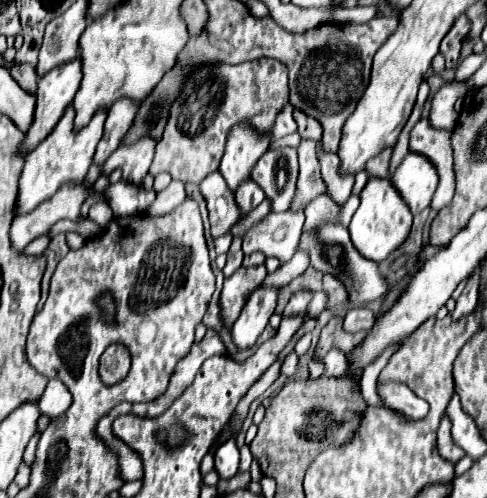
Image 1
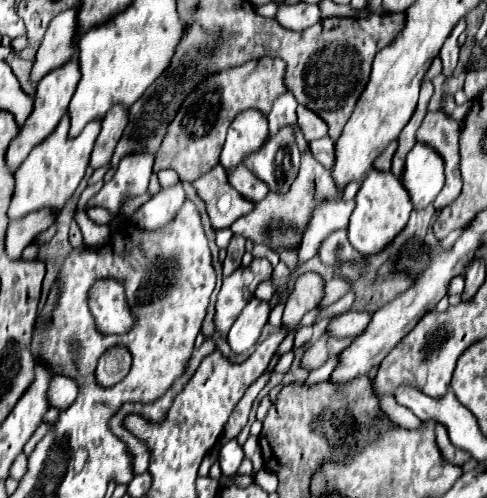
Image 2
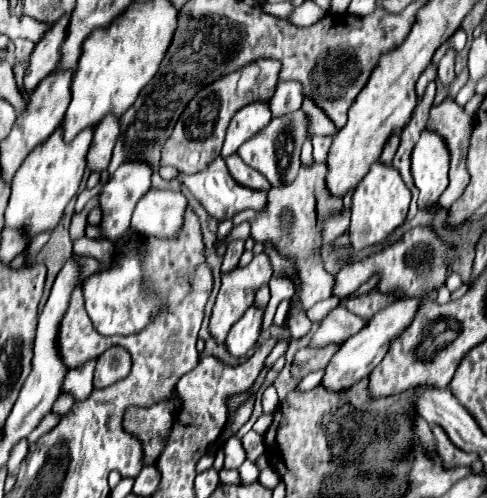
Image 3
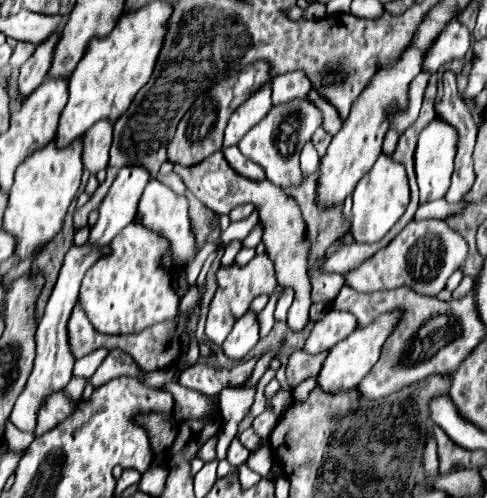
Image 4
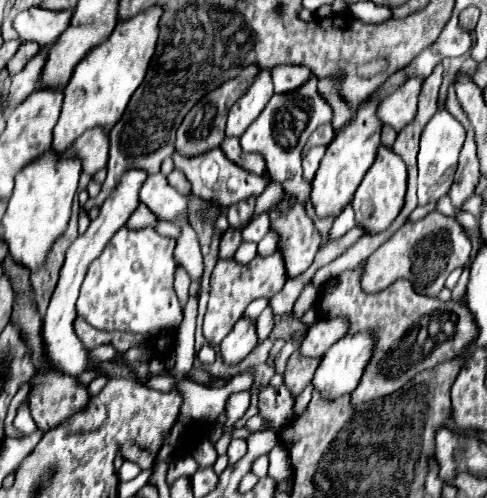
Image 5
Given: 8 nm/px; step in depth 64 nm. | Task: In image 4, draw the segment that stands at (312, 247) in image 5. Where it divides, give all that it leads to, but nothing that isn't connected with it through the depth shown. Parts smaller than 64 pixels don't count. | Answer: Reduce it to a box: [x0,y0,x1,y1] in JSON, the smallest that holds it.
[174,152,312,330]

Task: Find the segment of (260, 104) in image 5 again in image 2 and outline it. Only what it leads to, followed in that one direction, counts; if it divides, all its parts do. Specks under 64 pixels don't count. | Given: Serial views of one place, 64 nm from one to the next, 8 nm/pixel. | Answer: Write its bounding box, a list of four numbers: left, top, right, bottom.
[220,110,268,170]

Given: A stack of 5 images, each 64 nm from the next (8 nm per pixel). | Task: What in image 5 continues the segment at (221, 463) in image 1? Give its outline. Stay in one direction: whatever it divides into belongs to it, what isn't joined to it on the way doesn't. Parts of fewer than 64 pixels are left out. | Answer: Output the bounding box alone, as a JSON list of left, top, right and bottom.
[228,438,246,464]

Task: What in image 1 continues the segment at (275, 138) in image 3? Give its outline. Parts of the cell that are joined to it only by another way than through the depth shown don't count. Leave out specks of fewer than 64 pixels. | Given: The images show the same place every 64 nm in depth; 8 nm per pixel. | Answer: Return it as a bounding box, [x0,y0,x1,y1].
[252,148,298,212]

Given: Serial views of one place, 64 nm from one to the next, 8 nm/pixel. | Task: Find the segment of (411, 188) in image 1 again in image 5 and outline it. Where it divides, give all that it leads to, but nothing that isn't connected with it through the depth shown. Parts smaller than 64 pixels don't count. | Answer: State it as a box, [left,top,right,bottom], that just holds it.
[418,106,466,204]

